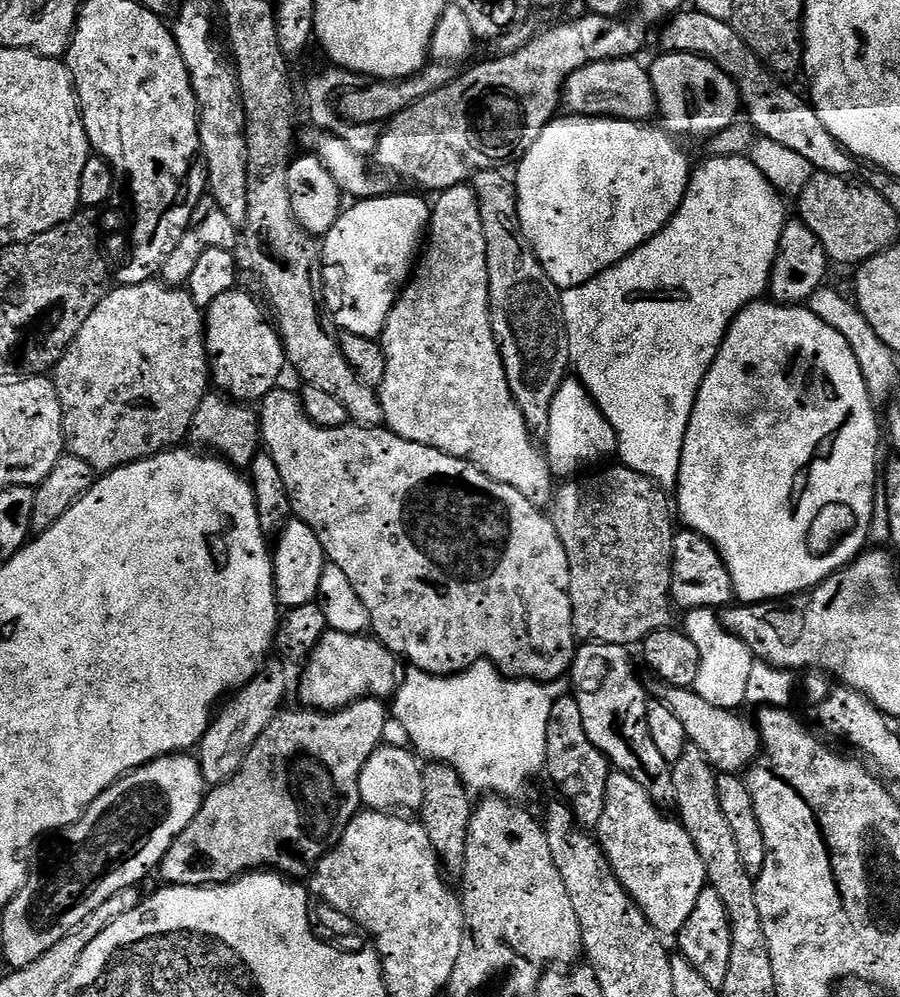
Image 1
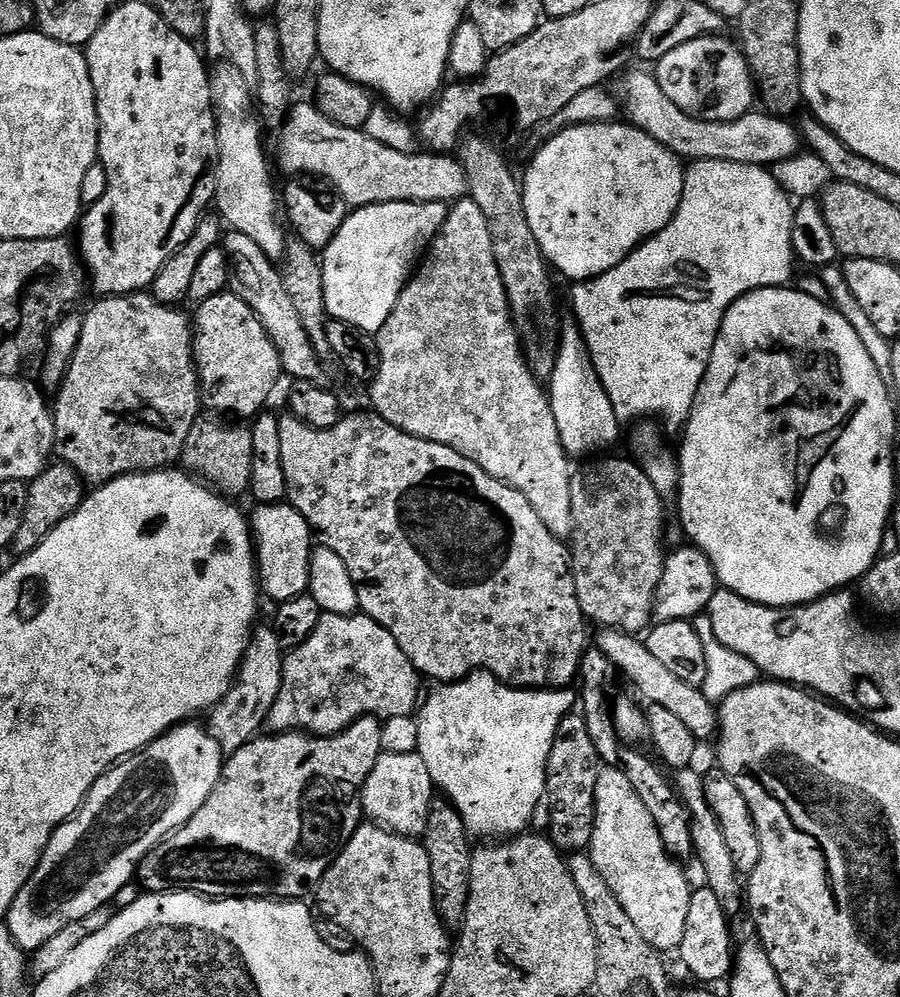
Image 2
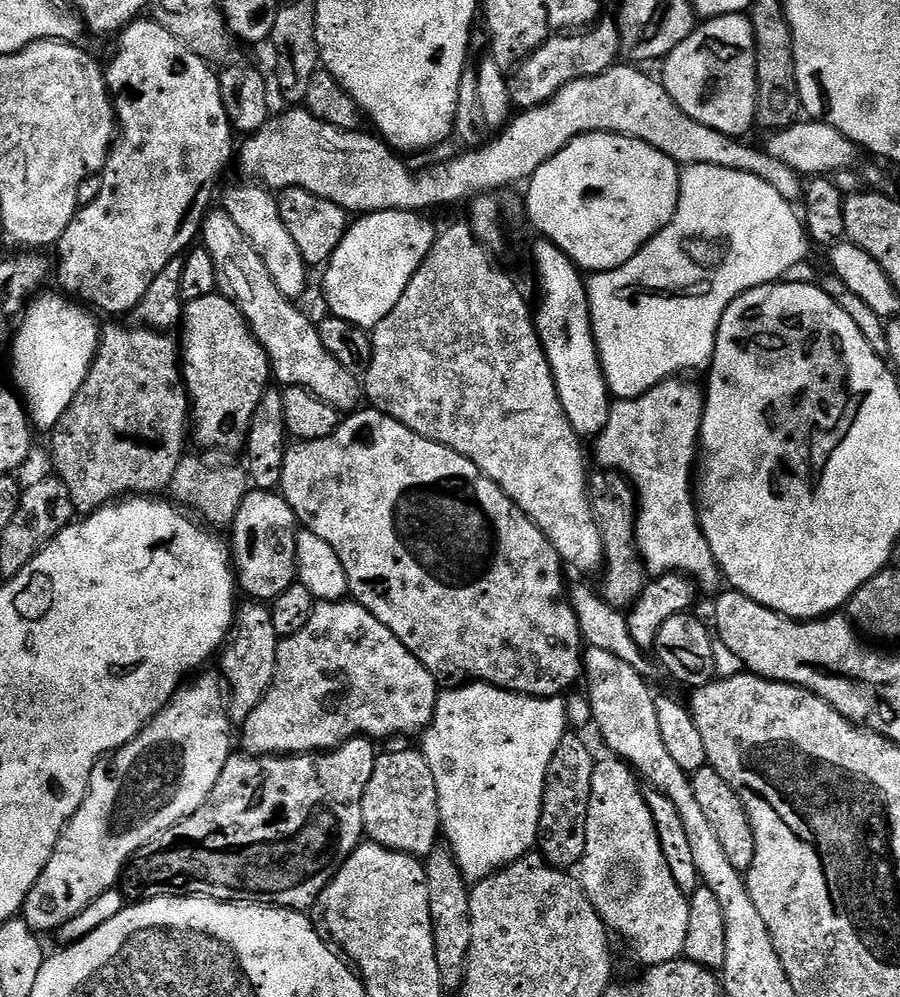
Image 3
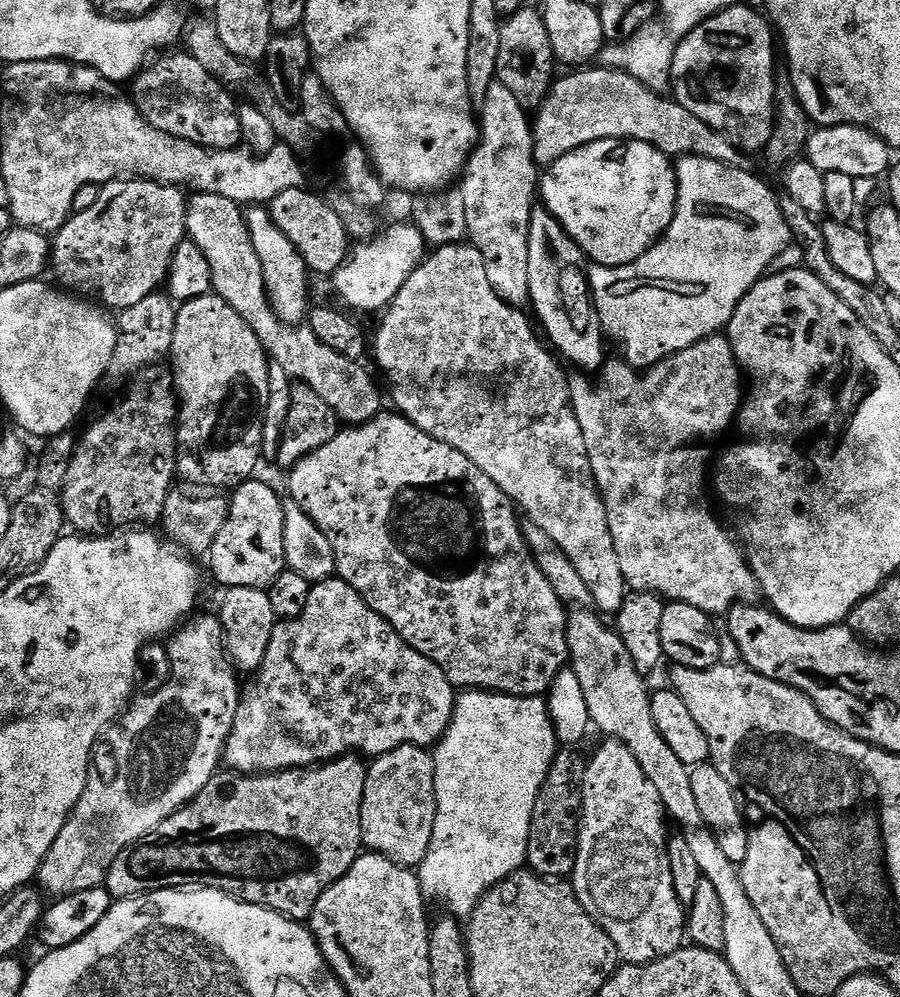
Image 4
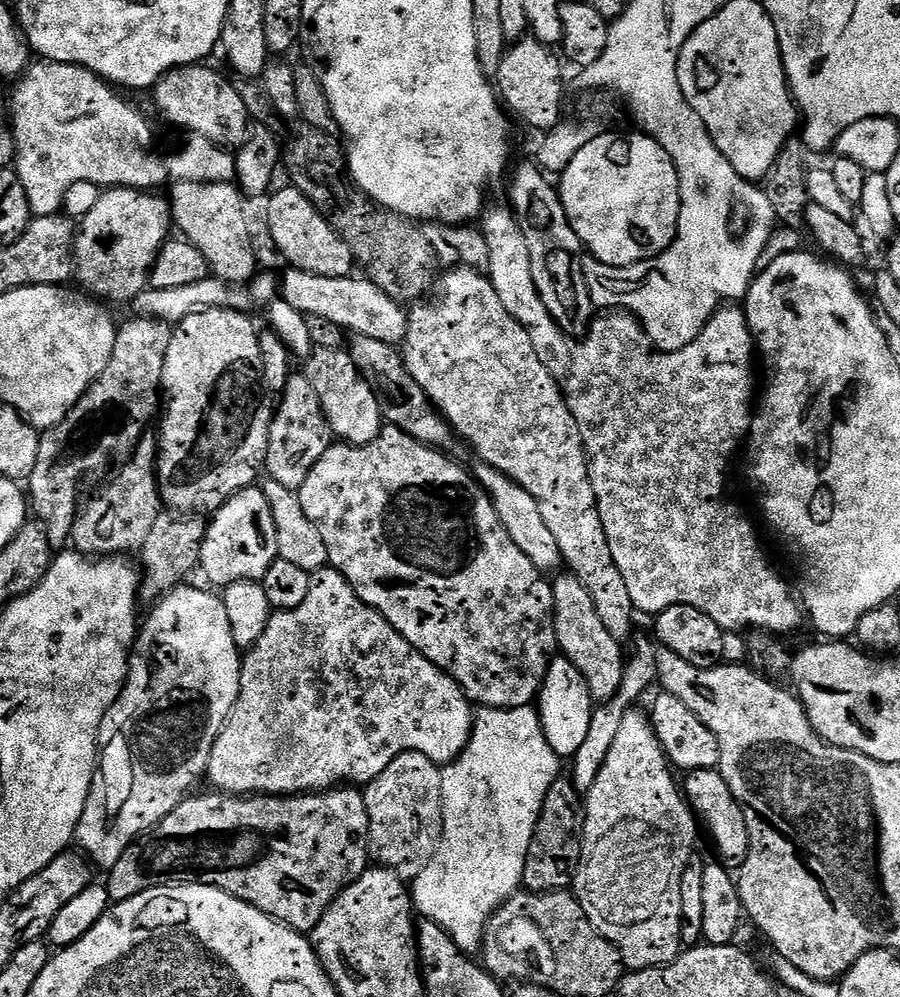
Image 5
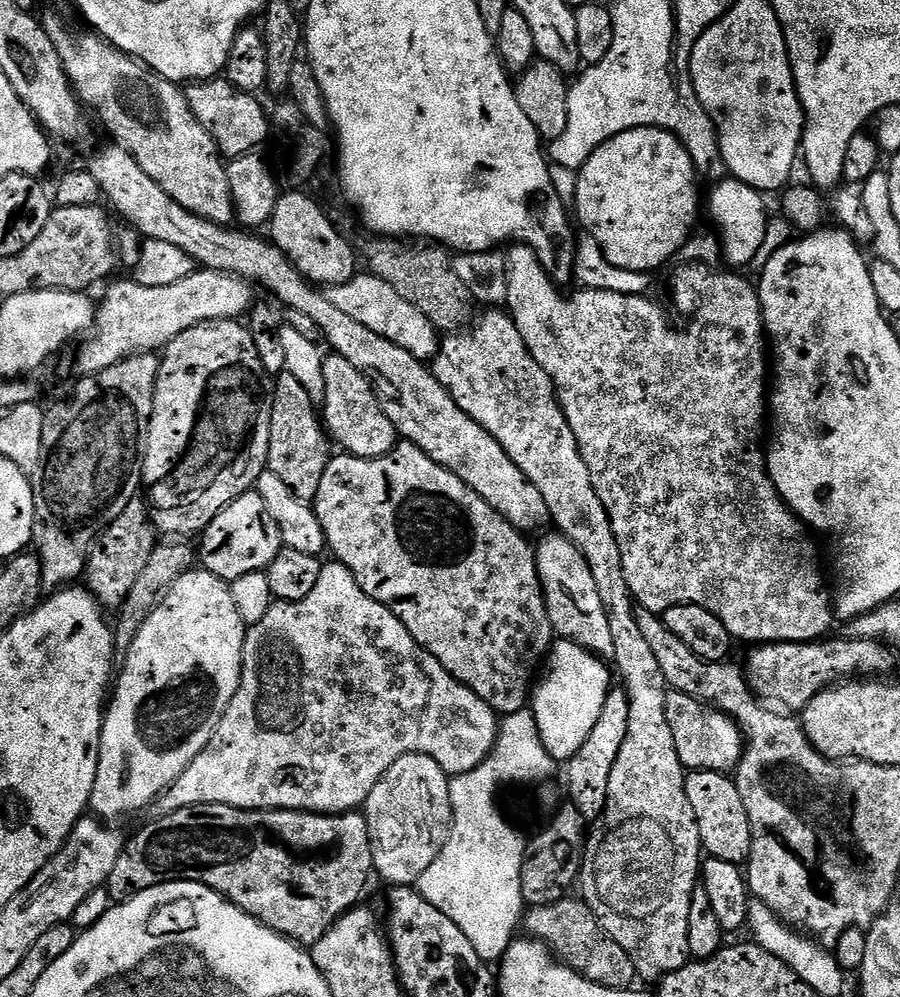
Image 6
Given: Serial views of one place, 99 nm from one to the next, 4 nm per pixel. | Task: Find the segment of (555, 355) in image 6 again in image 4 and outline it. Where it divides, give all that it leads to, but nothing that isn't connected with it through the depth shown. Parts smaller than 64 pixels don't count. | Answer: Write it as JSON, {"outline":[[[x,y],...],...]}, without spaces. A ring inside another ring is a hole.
{"outline":[[[499,82],[490,86],[482,108],[479,140],[458,184],[466,201],[468,240],[482,254],[486,278],[490,278],[496,293],[508,304],[524,306],[530,300],[530,222],[542,179],[532,153],[532,120],[526,105]],[[717,334],[708,336],[702,342],[666,358],[661,364],[644,371],[637,371],[627,360],[617,358],[609,359],[595,377],[596,384],[587,384],[583,375],[572,376],[568,393],[572,396],[572,409],[578,418],[578,426],[582,426],[582,438],[586,442],[586,454],[590,458],[590,470],[596,480],[596,488],[606,506],[606,518],[610,522],[610,538],[614,538],[614,550],[618,550],[618,563],[622,565],[622,574],[626,578],[629,589],[634,592],[655,592],[664,597],[665,601],[685,604],[686,606],[698,606],[698,610],[707,612],[713,618],[723,617],[735,605],[752,602],[757,599],[758,585],[756,575],[752,573],[752,567],[748,565],[748,558],[744,555],[737,537],[731,531],[728,532],[720,525],[718,517],[712,513],[708,505],[708,496],[704,493],[704,479],[710,476],[710,460],[708,464],[708,451],[712,443],[733,427],[742,403],[742,388],[740,392],[740,380],[742,381],[742,369],[736,360],[732,349],[732,343],[727,335]]]}

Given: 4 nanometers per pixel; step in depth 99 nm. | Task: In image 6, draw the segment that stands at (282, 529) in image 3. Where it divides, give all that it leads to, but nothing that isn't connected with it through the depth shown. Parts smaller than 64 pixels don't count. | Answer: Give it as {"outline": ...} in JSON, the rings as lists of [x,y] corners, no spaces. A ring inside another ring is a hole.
{"outline":[[[255,490],[226,505],[210,522],[210,526],[204,529],[199,540],[198,560],[199,563],[200,560],[204,563],[201,564],[203,571],[229,582],[242,578],[242,574],[265,571],[270,566],[270,562],[274,562],[274,558],[280,553],[282,547],[278,522],[274,522],[274,518],[270,518],[270,510],[266,510],[266,502],[262,502],[262,498]]]}

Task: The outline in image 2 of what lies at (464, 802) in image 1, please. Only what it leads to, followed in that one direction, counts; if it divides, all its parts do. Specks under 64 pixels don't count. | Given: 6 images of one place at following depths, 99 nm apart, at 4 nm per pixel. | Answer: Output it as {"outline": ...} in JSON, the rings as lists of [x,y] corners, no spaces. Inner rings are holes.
{"outline":[[[436,798],[432,802],[432,813],[426,822],[422,843],[430,858],[430,882],[434,890],[434,902],[445,925],[463,925],[466,918],[466,902],[470,902],[470,866],[473,845],[468,845],[470,833],[462,822],[458,810],[447,799]]]}

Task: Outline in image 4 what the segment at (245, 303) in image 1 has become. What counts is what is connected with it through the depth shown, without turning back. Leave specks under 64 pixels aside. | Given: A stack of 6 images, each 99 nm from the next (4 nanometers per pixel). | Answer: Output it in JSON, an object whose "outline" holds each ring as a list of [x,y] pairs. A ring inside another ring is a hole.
{"outline":[[[213,294],[185,300],[179,305],[176,314],[170,364],[174,369],[178,393],[177,477],[185,484],[201,484],[221,490],[235,489],[236,485],[253,479],[257,475],[256,467],[262,464],[260,447],[270,365],[270,357],[262,342],[258,342],[258,334],[250,330],[242,314],[238,314],[238,310],[234,310],[234,306],[227,304],[221,296]]]}

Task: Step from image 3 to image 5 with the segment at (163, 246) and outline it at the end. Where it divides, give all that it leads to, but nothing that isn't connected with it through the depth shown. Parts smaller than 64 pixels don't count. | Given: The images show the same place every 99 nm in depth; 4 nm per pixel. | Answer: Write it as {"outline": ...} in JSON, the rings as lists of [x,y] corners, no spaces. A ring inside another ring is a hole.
{"outline":[[[203,63],[188,64],[184,68],[173,68],[172,71],[167,72],[165,76],[163,76],[163,78],[156,83],[154,89],[154,95],[156,95],[157,106],[160,107],[161,112],[164,114],[165,118],[169,120],[170,123],[181,124],[182,127],[188,128],[184,130],[191,130],[197,136],[205,136],[206,138],[210,138],[213,142],[221,146],[239,146],[244,144],[250,131],[250,117],[246,110],[246,106],[243,105],[242,98],[239,96],[239,91],[237,90],[235,83],[233,83],[232,80],[228,81],[222,73],[215,72],[215,70],[212,68],[204,67],[208,66],[205,66]],[[109,187],[101,191],[94,210],[79,221],[74,245],[74,276],[81,280],[83,291],[104,302],[113,300],[116,304],[135,301],[149,287],[152,267],[160,253],[160,247],[170,238],[168,231],[173,231],[172,205],[156,197],[152,190],[139,188]]]}

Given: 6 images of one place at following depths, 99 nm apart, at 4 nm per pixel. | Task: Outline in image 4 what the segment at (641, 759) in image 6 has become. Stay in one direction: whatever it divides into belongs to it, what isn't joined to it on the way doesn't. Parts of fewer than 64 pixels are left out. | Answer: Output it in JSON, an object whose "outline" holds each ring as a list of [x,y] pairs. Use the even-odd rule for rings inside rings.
{"outline":[[[468,242],[448,244],[444,248],[435,249],[412,271],[410,278],[406,278],[402,290],[398,290],[398,294],[388,305],[383,316],[384,321],[381,322],[376,336],[374,332],[374,356],[376,352],[376,360],[380,363],[389,386],[392,387],[392,400],[396,403],[395,411],[406,417],[414,426],[418,426],[418,430],[430,434],[430,438],[438,438],[438,442],[446,442],[446,446],[454,446],[454,450],[466,454],[466,458],[470,458],[470,462],[474,462],[474,466],[478,466],[478,470],[482,470],[482,474],[486,474],[490,482],[497,484],[525,517],[528,515],[527,519],[531,523],[542,526],[542,530],[546,530],[546,534],[550,534],[550,538],[554,538],[554,542],[562,546],[566,558],[570,558],[570,562],[578,569],[582,582],[586,582],[586,587],[590,589],[593,605],[601,613],[615,614],[630,589],[622,574],[622,565],[618,563],[618,550],[614,550],[614,538],[610,538],[610,522],[606,518],[606,506],[590,470],[590,458],[586,454],[582,426],[578,426],[578,418],[572,409],[572,396],[568,393],[569,377],[567,375],[564,377],[564,372],[560,369],[561,361],[546,347],[541,333],[534,327],[530,316],[528,321],[524,310],[515,304],[508,304],[496,293],[494,286],[490,284],[490,278],[486,278],[486,266],[482,262],[482,254],[478,254],[478,250]],[[608,738],[603,742],[605,744],[593,756],[590,756],[584,771],[584,797],[580,807],[580,837],[576,851],[576,865],[572,871],[570,883],[572,889],[576,891],[576,897],[582,902],[582,906],[593,918],[600,921],[602,930],[606,930],[606,934],[614,942],[621,961],[625,964],[649,964],[655,960],[660,960],[663,956],[674,954],[686,940],[686,908],[685,905],[680,903],[676,893],[676,883],[674,882],[674,874],[670,870],[670,858],[668,857],[670,828],[666,823],[666,809],[662,798],[658,796],[654,782],[650,782],[650,778],[646,776],[642,766],[638,764],[638,758],[634,758],[634,754],[630,754],[630,750],[620,740]]]}

